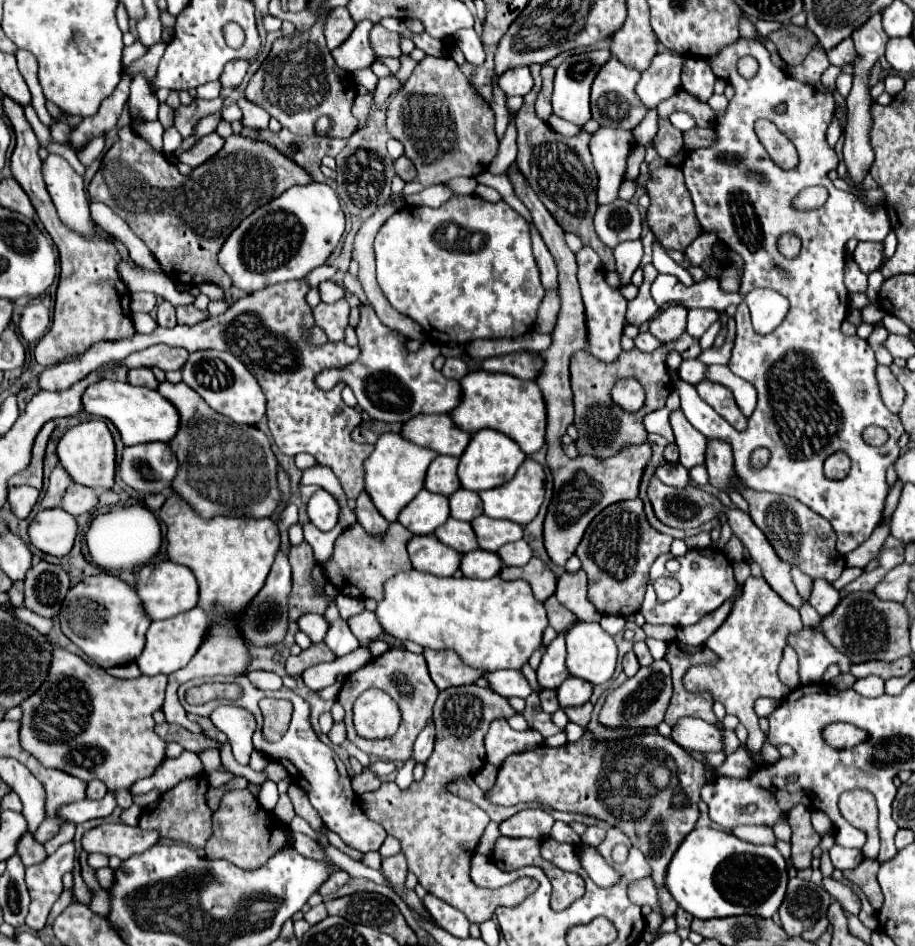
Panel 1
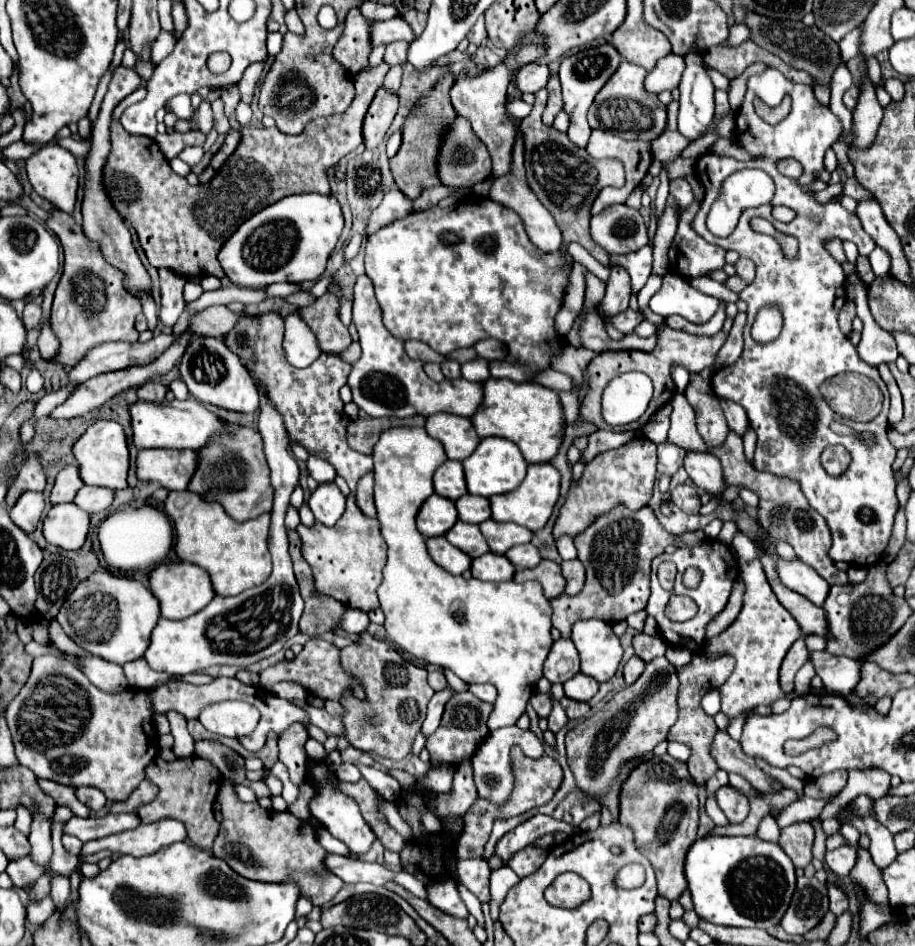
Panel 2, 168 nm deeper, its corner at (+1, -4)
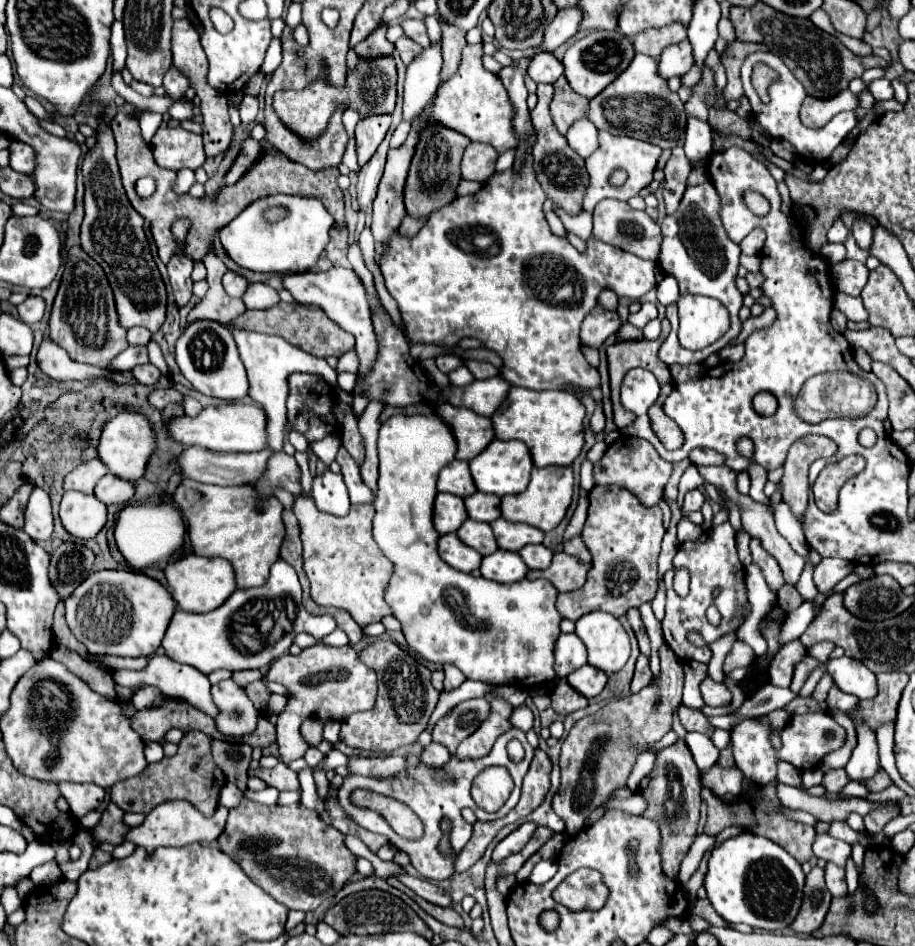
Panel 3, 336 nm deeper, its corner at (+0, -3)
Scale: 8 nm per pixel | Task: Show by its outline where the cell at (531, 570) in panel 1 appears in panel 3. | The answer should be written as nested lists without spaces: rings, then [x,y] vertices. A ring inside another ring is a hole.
[[[558,552],[558,554],[554,554],[550,568],[530,570],[528,578],[530,580],[546,578],[558,588],[558,592],[572,592],[572,590],[578,590],[580,586],[584,586],[588,570],[590,570],[590,564],[580,562],[576,556],[568,556],[564,552]]]

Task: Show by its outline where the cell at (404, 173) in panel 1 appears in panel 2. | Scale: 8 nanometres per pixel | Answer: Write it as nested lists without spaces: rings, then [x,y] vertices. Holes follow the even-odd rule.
[[[451,75],[441,77],[439,83],[437,83],[437,87],[429,95],[423,95],[417,101],[415,109],[411,111],[411,115],[407,117],[405,127],[403,127],[403,143],[401,143],[397,155],[389,161],[391,163],[391,173],[393,173],[393,179],[395,179],[397,187],[409,199],[419,197],[421,191],[427,189],[427,187],[439,185],[439,179],[435,175],[435,151],[439,149],[441,133],[451,123],[451,119],[455,117],[455,109],[453,109],[451,99],[449,99],[451,85],[453,85]]]

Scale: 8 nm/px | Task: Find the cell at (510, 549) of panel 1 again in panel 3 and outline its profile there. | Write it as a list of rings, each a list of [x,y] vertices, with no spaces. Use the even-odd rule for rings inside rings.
[[[532,544],[532,546],[524,546],[524,550],[518,552],[522,556],[522,560],[530,566],[530,568],[538,568],[544,570],[550,566],[554,552],[550,548],[546,548],[544,544]]]

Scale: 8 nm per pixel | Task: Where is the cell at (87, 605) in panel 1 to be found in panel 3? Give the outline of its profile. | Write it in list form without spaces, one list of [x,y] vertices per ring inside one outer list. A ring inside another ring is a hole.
[[[100,570],[92,572],[64,600],[66,622],[74,636],[88,648],[90,654],[110,656],[152,656],[176,612],[176,600],[154,578],[132,570]]]

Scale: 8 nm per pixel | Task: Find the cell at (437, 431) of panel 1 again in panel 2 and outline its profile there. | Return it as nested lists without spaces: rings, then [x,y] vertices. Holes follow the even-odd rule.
[[[451,413],[431,415],[427,417],[425,431],[427,435],[441,441],[447,457],[455,461],[463,461],[479,445],[479,437],[475,435],[475,429],[467,417],[457,417]]]

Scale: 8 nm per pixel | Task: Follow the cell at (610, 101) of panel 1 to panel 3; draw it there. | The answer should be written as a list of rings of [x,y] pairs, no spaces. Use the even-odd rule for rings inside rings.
[[[636,54],[628,70],[624,70],[624,74],[616,78],[616,82],[606,86],[598,96],[592,98],[588,118],[598,130],[652,142],[660,148],[674,148],[678,144],[684,146],[688,114],[678,94],[672,92],[668,88],[666,78],[658,74],[658,60],[644,54]]]

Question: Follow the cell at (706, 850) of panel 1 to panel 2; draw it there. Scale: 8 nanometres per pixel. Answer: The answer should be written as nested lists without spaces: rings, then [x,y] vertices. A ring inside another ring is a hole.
[[[707,835],[697,839],[685,857],[685,879],[691,893],[695,913],[713,925],[731,927],[757,927],[769,929],[777,925],[789,907],[791,895],[795,891],[795,867],[791,859],[783,853],[777,843],[761,841],[759,837],[727,837],[727,835]]]

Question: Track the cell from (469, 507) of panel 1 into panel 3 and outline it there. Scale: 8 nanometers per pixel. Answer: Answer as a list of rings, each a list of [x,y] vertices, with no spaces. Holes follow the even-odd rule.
[[[476,492],[470,494],[468,498],[464,498],[468,516],[472,520],[480,520],[480,522],[494,522],[496,518],[500,518],[500,498],[496,494],[484,494],[484,492]],[[490,518],[490,520],[484,520]],[[494,518],[494,520],[492,520]]]

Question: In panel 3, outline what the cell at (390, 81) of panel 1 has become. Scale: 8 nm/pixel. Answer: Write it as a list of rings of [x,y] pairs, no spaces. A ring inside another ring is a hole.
[[[380,116],[380,118],[362,118],[356,126],[356,154],[358,154],[358,164],[364,166],[380,142],[384,140],[388,128],[390,128],[390,116]]]

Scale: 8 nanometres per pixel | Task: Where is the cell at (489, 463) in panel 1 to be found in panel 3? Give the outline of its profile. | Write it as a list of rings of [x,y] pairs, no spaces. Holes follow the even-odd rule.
[[[494,440],[484,452],[480,452],[474,460],[469,462],[477,490],[488,494],[498,494],[498,496],[523,492],[530,482],[532,466],[534,464],[532,464],[532,456],[528,454],[528,446],[524,446],[524,442],[520,440],[512,440],[512,442]]]

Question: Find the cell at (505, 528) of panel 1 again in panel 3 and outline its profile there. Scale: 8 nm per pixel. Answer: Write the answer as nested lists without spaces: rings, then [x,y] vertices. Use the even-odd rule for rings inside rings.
[[[498,518],[490,526],[492,526],[496,540],[498,540],[498,546],[502,550],[518,552],[526,544],[542,544],[542,540],[544,540],[544,532],[530,526],[530,524],[518,524],[518,522]]]

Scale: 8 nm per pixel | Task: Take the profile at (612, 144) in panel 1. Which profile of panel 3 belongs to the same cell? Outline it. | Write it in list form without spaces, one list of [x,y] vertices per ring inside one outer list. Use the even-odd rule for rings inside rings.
[[[598,132],[598,140],[600,140],[598,150],[586,160],[586,170],[588,170],[588,176],[590,176],[590,184],[588,184],[586,194],[584,194],[584,208],[590,210],[590,212],[604,198],[630,200],[642,188],[646,188],[652,182],[652,174],[656,170],[656,162],[658,162],[660,152],[662,152],[658,146],[652,146],[650,142],[640,142],[640,140],[628,138],[628,136],[612,136],[608,132]],[[618,168],[626,170],[628,178],[622,186],[612,186],[610,184],[610,174]]]

